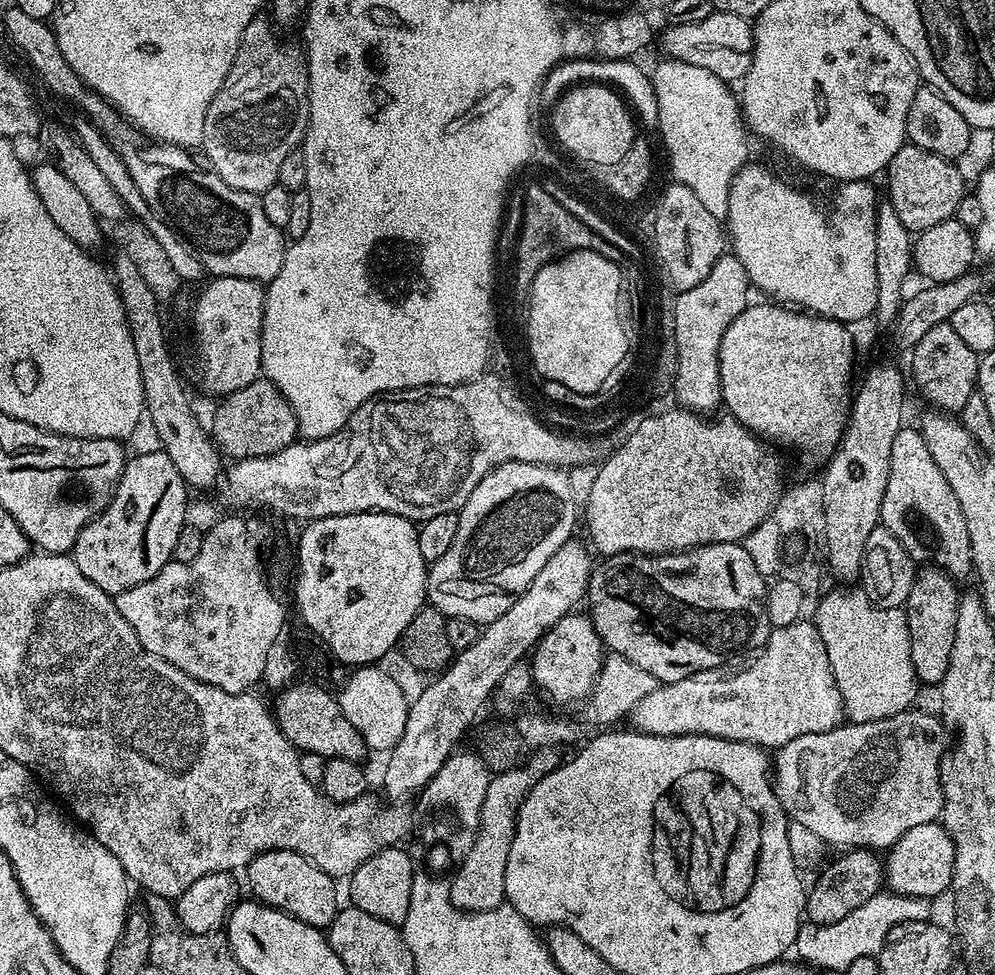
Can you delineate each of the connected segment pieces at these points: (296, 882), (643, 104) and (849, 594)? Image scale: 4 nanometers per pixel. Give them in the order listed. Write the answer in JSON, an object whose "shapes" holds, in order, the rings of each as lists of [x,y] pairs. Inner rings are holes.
{"shapes":[[[[270,850],[255,856],[246,869],[248,888],[253,897],[269,908],[290,914],[310,926],[324,930],[334,922],[338,911],[336,904],[337,881],[302,854],[290,850]]],[[[595,58],[596,60],[574,60],[558,64],[549,72],[544,79],[543,86],[537,92],[537,105],[544,110],[553,109],[558,100],[566,102],[568,96],[573,94],[582,94],[582,85],[586,88],[594,88],[598,83],[613,86],[618,89],[629,102],[634,111],[637,121],[644,127],[659,127],[658,124],[658,100],[654,92],[652,79],[649,73],[645,72],[636,65],[635,61],[625,60],[607,60],[605,58]]],[[[836,586],[821,598],[814,623],[818,634],[822,634],[826,654],[832,656],[830,670],[834,670],[844,714],[851,723],[909,711],[910,704],[904,700],[872,700],[875,696],[905,696],[908,700],[916,696],[918,681],[910,658],[910,634],[903,608],[878,606],[860,586]]]]}

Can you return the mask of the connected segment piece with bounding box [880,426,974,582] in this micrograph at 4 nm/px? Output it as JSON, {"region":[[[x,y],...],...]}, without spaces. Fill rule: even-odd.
{"region":[[[905,426],[898,430],[894,437],[894,446],[890,450],[890,482],[886,486],[886,494],[882,498],[880,524],[890,530],[902,542],[913,562],[924,566],[943,568],[953,580],[963,582],[973,575],[972,543],[966,530],[966,518],[962,518],[962,506],[958,506],[958,498],[954,498],[954,490],[942,478],[942,470],[938,470],[938,462],[930,456],[930,450],[924,441],[924,435],[915,427]]]}

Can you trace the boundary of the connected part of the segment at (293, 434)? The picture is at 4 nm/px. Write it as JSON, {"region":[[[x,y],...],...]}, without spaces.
{"region":[[[261,378],[242,390],[234,390],[219,401],[210,423],[210,435],[216,447],[233,461],[272,456],[278,450],[297,443],[300,423],[290,402],[274,382]]]}

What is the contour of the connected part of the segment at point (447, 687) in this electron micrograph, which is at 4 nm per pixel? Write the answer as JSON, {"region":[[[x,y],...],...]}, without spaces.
{"region":[[[573,538],[558,546],[554,554],[546,561],[546,566],[538,570],[534,582],[526,586],[526,590],[497,620],[483,625],[478,642],[469,646],[467,650],[455,653],[454,659],[443,672],[435,677],[433,684],[428,684],[408,705],[406,728],[402,732],[401,740],[387,753],[388,765],[384,768],[384,788],[392,798],[402,798],[413,792],[417,793],[438,774],[443,764],[457,751],[460,739],[468,732],[468,727],[476,720],[476,715],[484,708],[484,703],[493,699],[493,693],[502,682],[503,675],[519,660],[525,659],[535,649],[536,643],[548,633],[558,621],[566,618],[571,612],[581,607],[587,597],[588,584],[592,581],[594,567],[593,553],[589,545],[579,538]]]}

